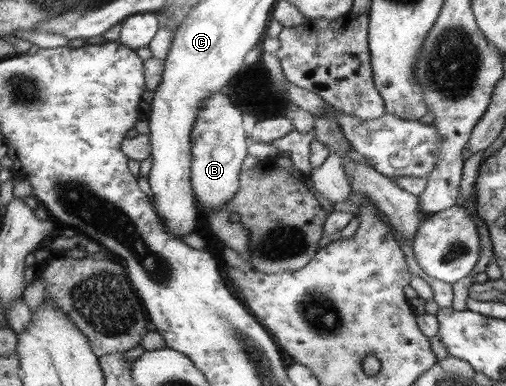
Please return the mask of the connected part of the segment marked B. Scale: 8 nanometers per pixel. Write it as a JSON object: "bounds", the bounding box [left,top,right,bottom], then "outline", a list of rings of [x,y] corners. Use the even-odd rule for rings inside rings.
{"bounds":[192,92,245,215],"outline":[[[220,92],[211,94],[200,105],[192,128],[192,185],[203,215],[209,210],[219,210],[233,198],[239,186],[239,166],[245,152],[245,134],[241,130],[241,112],[227,96]]]}

